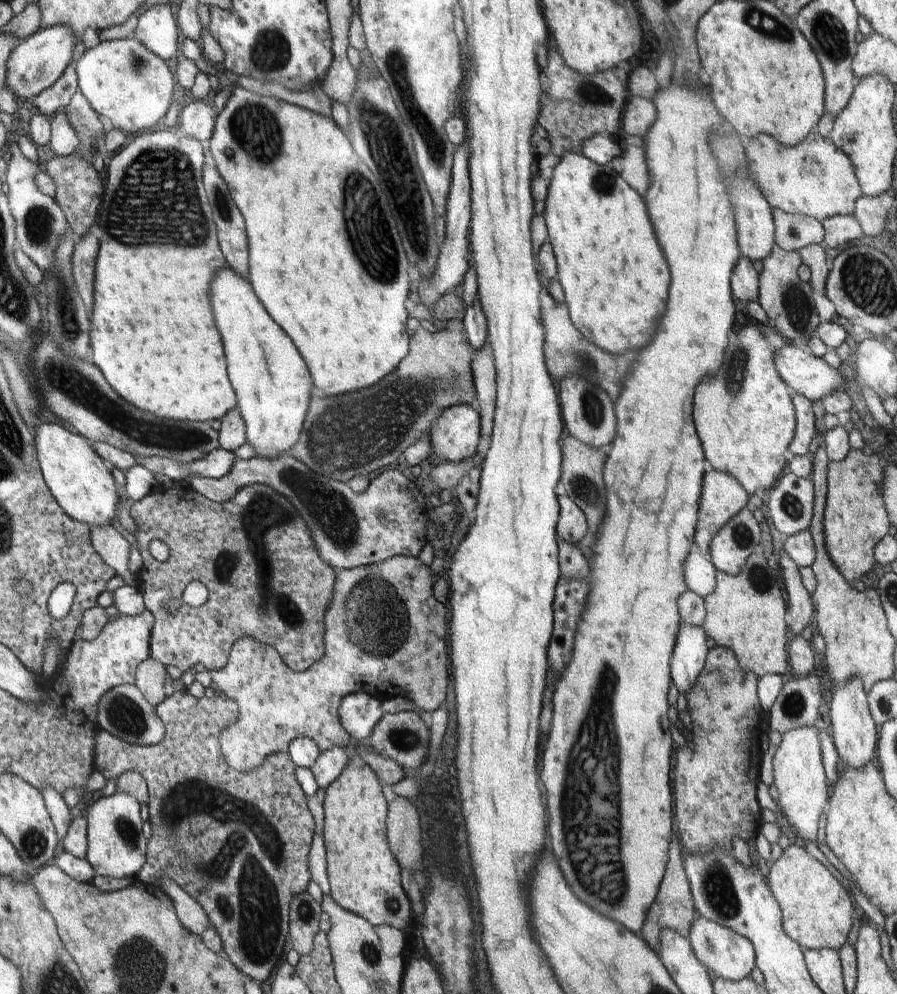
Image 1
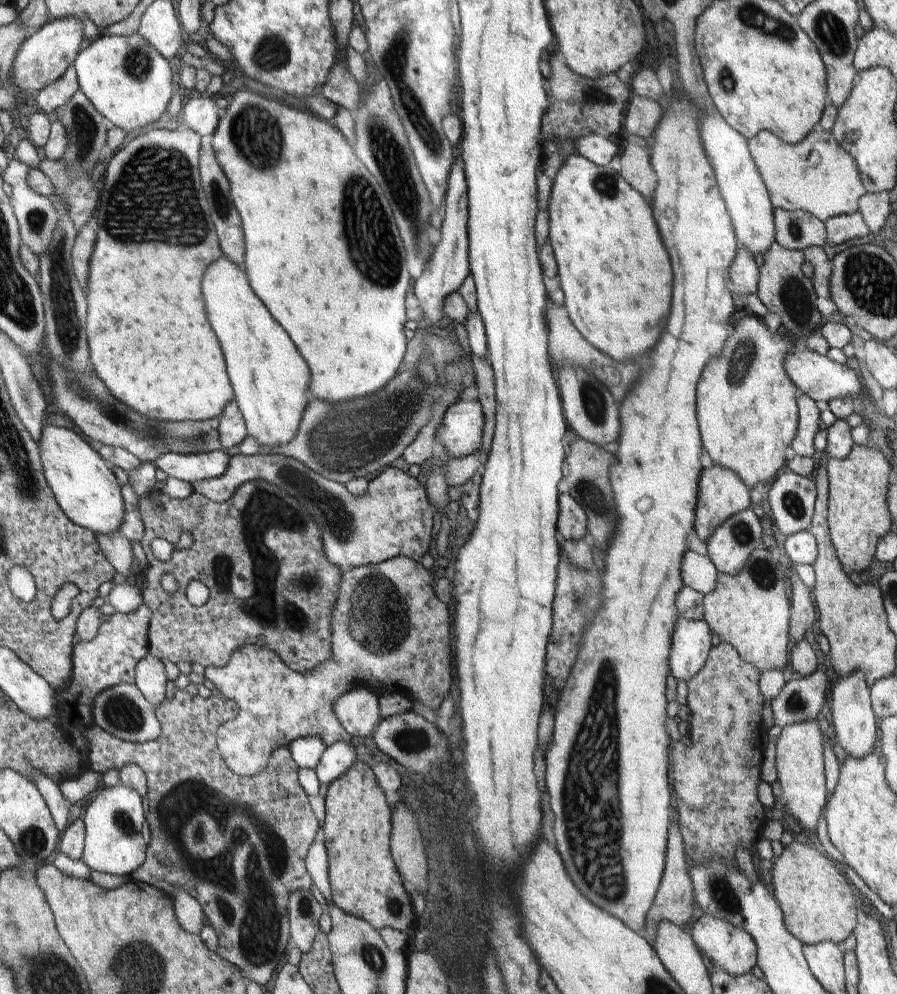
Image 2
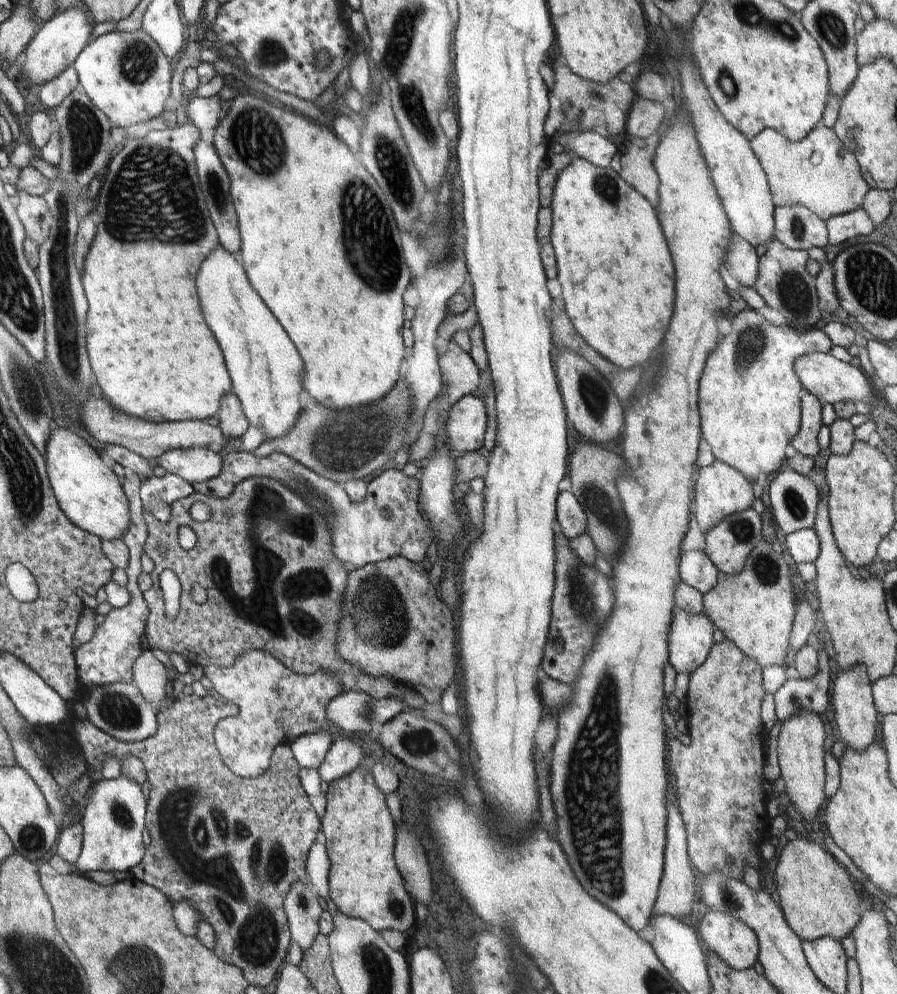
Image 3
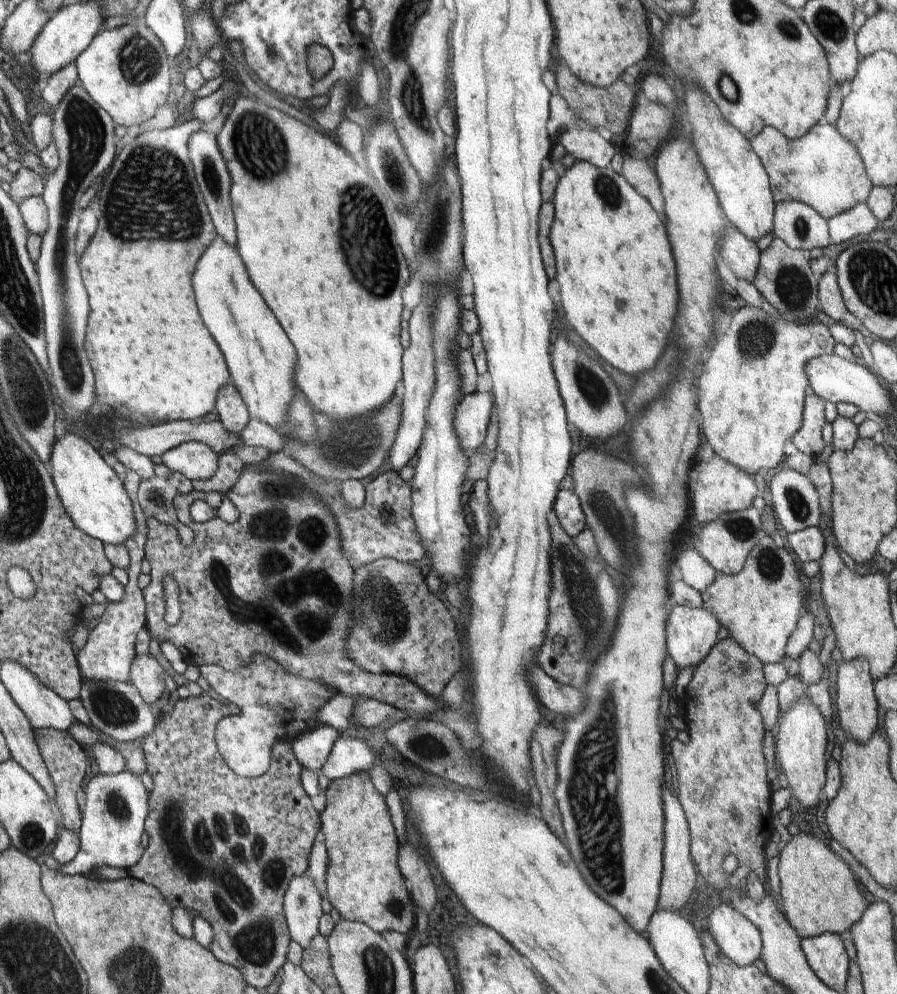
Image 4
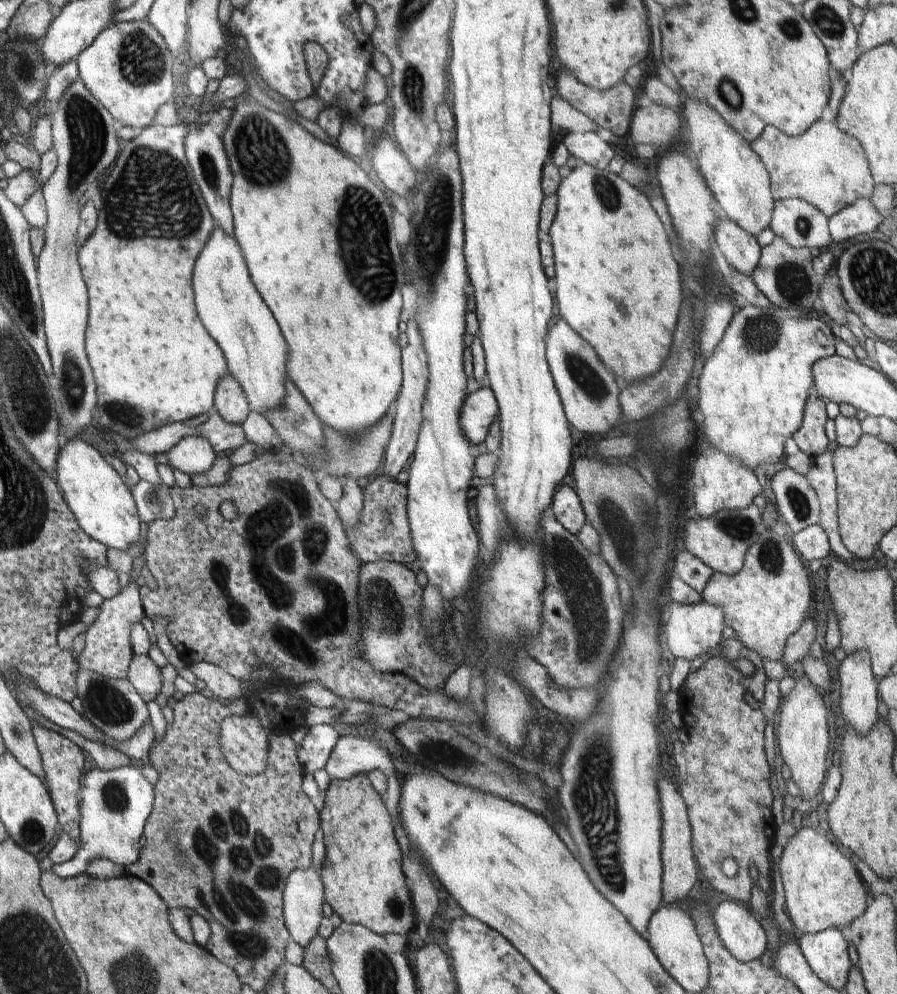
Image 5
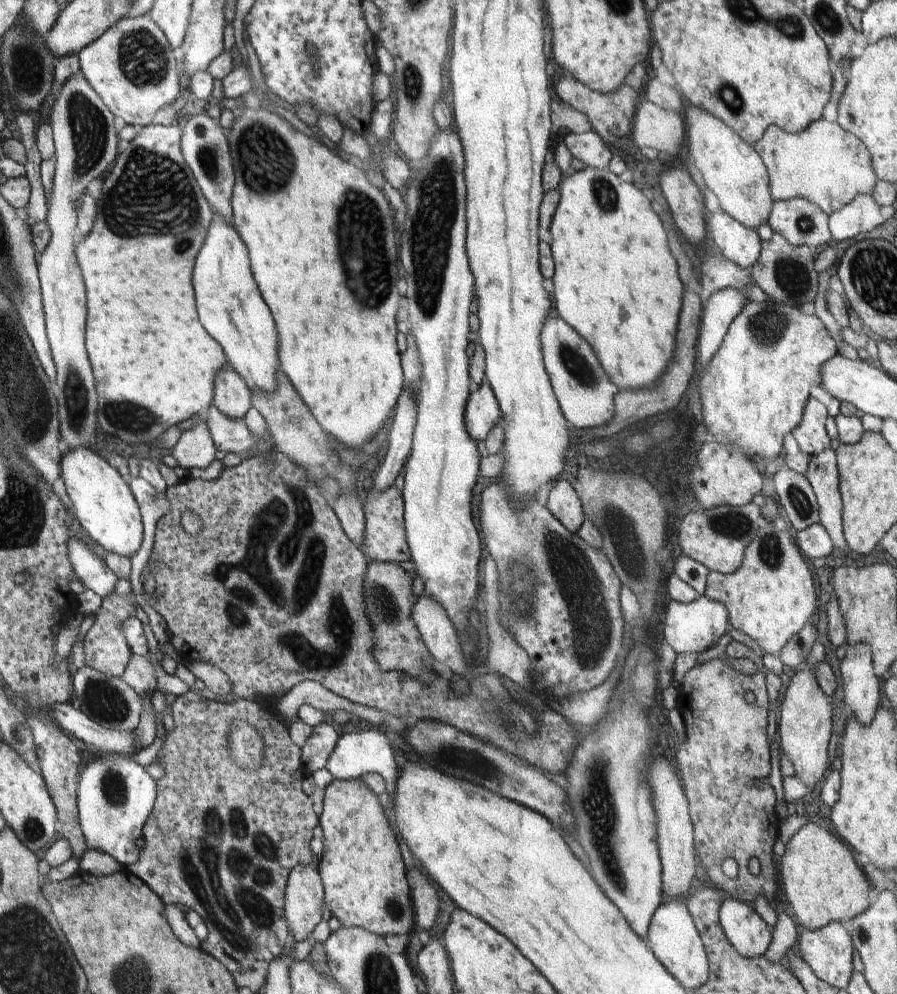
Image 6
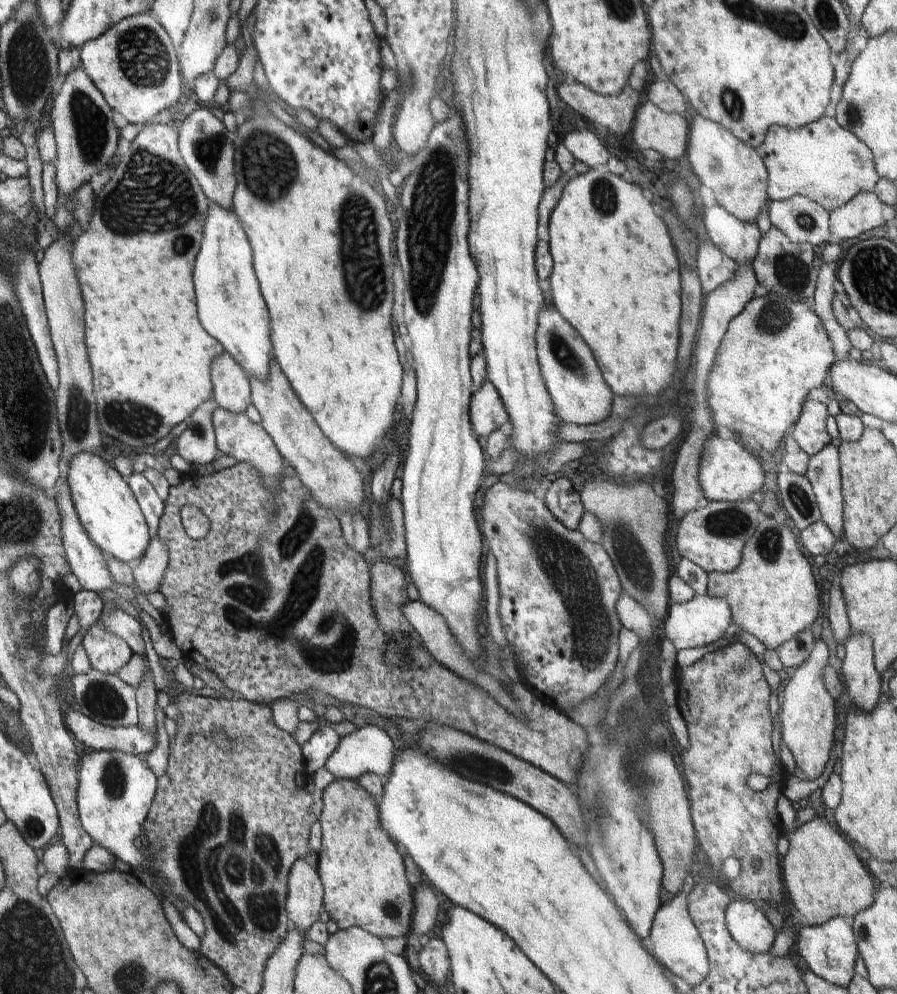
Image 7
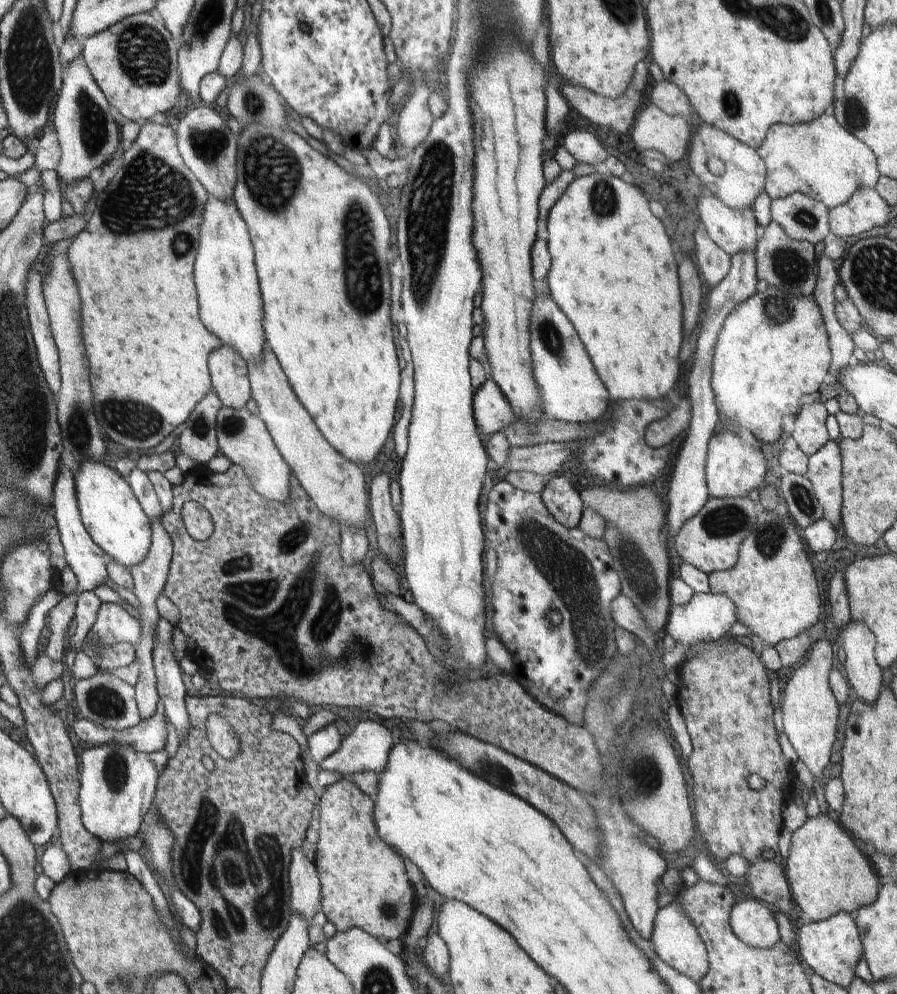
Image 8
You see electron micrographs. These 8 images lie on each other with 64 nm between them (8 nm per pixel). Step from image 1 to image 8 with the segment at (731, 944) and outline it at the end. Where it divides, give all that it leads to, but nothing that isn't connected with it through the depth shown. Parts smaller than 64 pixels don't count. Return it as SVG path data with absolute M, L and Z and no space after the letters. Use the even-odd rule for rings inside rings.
M741 898L729 910L729 928L743 944L757 950L771 950L779 942L771 906L753 898Z

